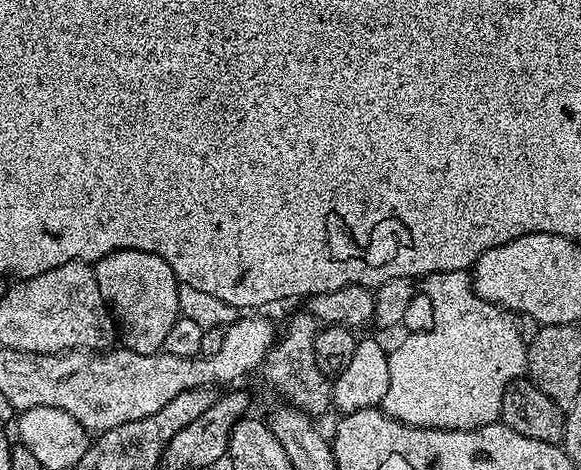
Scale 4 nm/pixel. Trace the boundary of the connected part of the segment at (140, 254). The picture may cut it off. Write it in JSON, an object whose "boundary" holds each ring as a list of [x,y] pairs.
{"boundary":[[[115,250],[105,258],[98,258],[94,263],[98,288],[104,301],[108,303],[119,329],[124,330],[122,346],[136,353],[159,354],[166,344],[170,328],[181,317],[178,300],[178,279],[176,273],[166,264],[161,254],[151,254],[145,250]]]}

